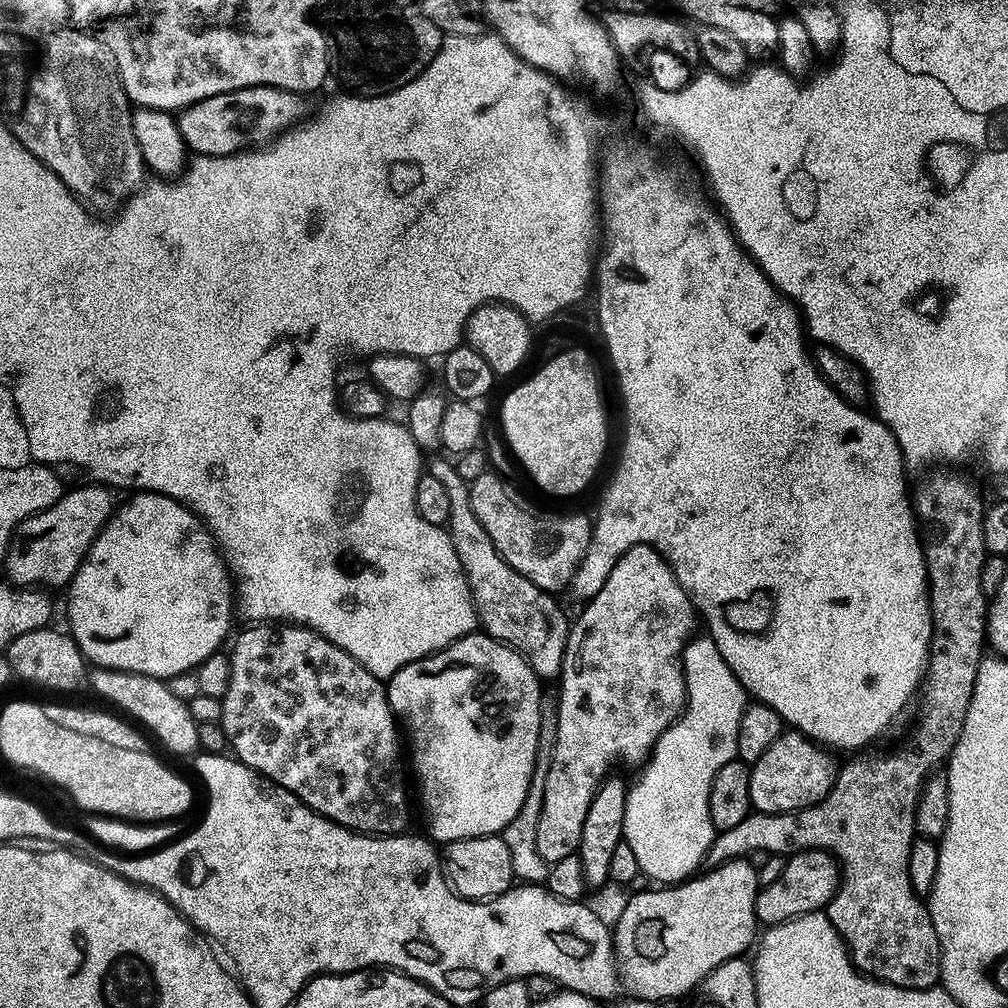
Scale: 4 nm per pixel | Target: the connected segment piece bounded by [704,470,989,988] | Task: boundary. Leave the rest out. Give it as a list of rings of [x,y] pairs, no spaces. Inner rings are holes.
[[[936,470],[936,473],[934,473],[917,492],[916,489],[914,492],[914,515],[918,521],[918,531],[924,545],[924,561],[928,567],[928,599],[932,606],[932,646],[928,649],[928,666],[922,681],[922,691],[918,696],[918,704],[920,700],[920,717],[916,720],[916,729],[908,736],[908,745],[906,745],[905,748],[896,748],[893,752],[884,752],[877,760],[856,760],[853,764],[846,765],[845,768],[843,765],[838,772],[839,783],[832,789],[828,797],[812,807],[804,807],[800,811],[783,812],[778,815],[766,815],[764,812],[757,812],[755,810],[749,812],[746,818],[742,818],[742,821],[738,822],[738,826],[734,826],[734,830],[717,832],[716,837],[712,840],[710,850],[704,855],[704,864],[707,865],[708,868],[717,868],[720,864],[725,864],[728,860],[744,858],[753,852],[767,852],[769,855],[786,856],[794,852],[803,852],[806,849],[820,848],[824,851],[829,851],[837,859],[841,873],[844,873],[847,877],[848,875],[856,876],[858,874],[862,876],[876,876],[876,880],[841,879],[840,886],[837,888],[834,898],[829,902],[826,911],[830,922],[836,928],[837,934],[839,934],[845,944],[848,945],[848,955],[852,957],[852,962],[856,965],[857,972],[863,974],[865,977],[872,977],[875,980],[883,980],[886,983],[906,988],[937,987],[937,985],[940,984],[940,963],[942,962],[942,952],[940,951],[938,934],[934,930],[934,922],[932,921],[932,916],[928,913],[927,903],[925,903],[910,886],[908,859],[910,858],[910,846],[916,839],[916,827],[914,826],[916,799],[920,796],[920,792],[924,788],[924,779],[926,779],[933,770],[939,769],[941,765],[947,761],[949,755],[954,750],[954,746],[958,742],[958,738],[962,734],[962,726],[966,722],[966,714],[970,710],[970,698],[974,694],[974,682],[978,678],[978,666],[986,655],[986,629],[988,627],[989,601],[986,599],[986,593],[982,586],[982,570],[984,569],[984,561],[986,559],[986,549],[984,547],[984,539],[982,538],[982,522],[984,521],[984,513],[986,511],[986,500],[980,497],[979,490],[976,489],[966,477],[959,476],[956,472],[959,471]],[[935,736],[937,742],[941,745],[932,745],[932,739],[934,739]],[[889,812],[892,812],[892,824],[886,820],[890,816]]]

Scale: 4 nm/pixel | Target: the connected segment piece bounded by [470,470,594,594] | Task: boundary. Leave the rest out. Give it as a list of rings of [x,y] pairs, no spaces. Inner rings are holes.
[[[492,470],[482,474],[482,478],[471,481],[470,487],[472,505],[478,514],[478,522],[482,522],[482,526],[486,526],[486,534],[490,534],[490,538],[496,543],[496,548],[502,554],[502,558],[506,558],[506,562],[510,562],[510,566],[514,566],[514,570],[518,570],[518,574],[530,578],[530,582],[534,582],[540,589],[553,594],[560,593],[562,588],[567,589],[592,542],[594,524],[591,517],[582,514],[539,512],[510,481],[495,476],[495,471]]]

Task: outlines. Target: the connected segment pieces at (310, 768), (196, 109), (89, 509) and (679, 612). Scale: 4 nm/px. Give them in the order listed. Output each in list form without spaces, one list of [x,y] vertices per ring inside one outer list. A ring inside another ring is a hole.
[[[256,622],[251,626],[244,626],[240,633],[235,633],[231,641],[230,655],[230,686],[226,686],[226,694],[220,705],[219,725],[224,728],[227,743],[234,753],[235,759],[241,760],[246,766],[250,766],[255,772],[259,772],[266,780],[282,786],[287,792],[293,792],[299,800],[310,810],[314,810],[319,816],[333,820],[344,828],[350,828],[354,832],[365,834],[400,834],[405,831],[408,824],[408,812],[400,808],[404,804],[404,772],[400,769],[400,732],[398,718],[392,712],[388,701],[388,690],[385,681],[379,676],[370,674],[370,670],[355,660],[346,650],[334,646],[322,634],[318,634],[312,628],[306,628],[303,624],[291,622]]]
[[[239,88],[226,94],[214,94],[202,102],[180,109],[175,121],[185,149],[195,155],[234,156],[275,140],[281,132],[295,125],[309,111],[303,98],[299,91],[287,88]]]
[[[81,484],[54,502],[54,506],[27,516],[17,526],[8,554],[2,560],[8,571],[7,579],[17,586],[43,586],[48,590],[63,589],[71,584],[72,575],[83,562],[96,535],[112,517],[112,496],[113,489],[103,484]]]
[[[635,544],[626,554],[618,558],[614,570],[610,570],[610,578],[606,578],[606,586],[597,596],[592,597],[583,605],[584,613],[575,617],[568,634],[568,649],[564,655],[564,667],[561,668],[558,677],[558,695],[560,709],[558,710],[558,738],[553,765],[550,766],[550,774],[546,779],[545,801],[542,802],[541,817],[538,821],[538,853],[545,862],[551,866],[554,862],[562,862],[562,858],[573,855],[579,846],[579,838],[582,837],[582,824],[586,819],[586,812],[590,809],[591,800],[594,798],[601,783],[606,776],[613,771],[612,764],[621,760],[624,764],[636,764],[640,766],[647,761],[652,747],[658,742],[660,735],[672,724],[676,723],[677,716],[684,711],[686,693],[684,690],[684,646],[690,639],[690,634],[697,631],[698,613],[692,606],[692,599],[687,590],[678,582],[678,578],[672,572],[667,560],[652,548],[649,544]]]

